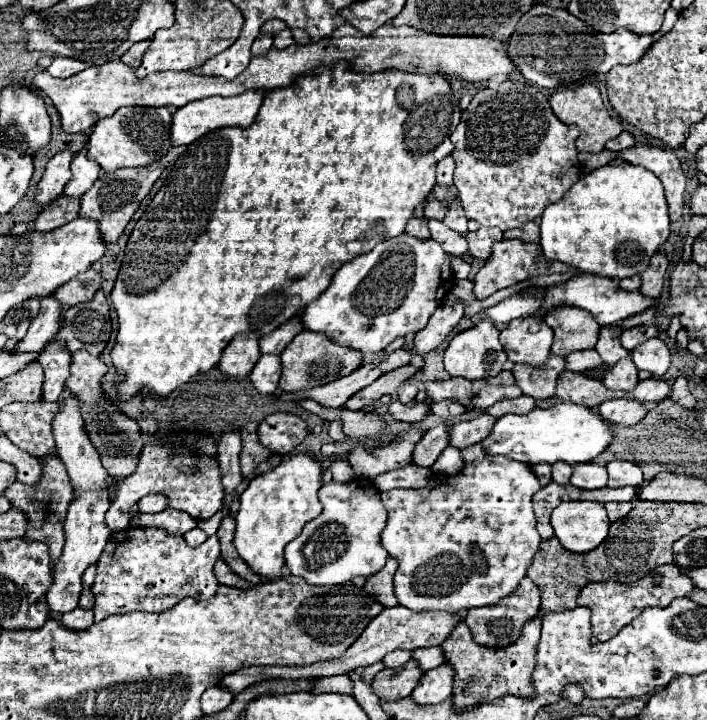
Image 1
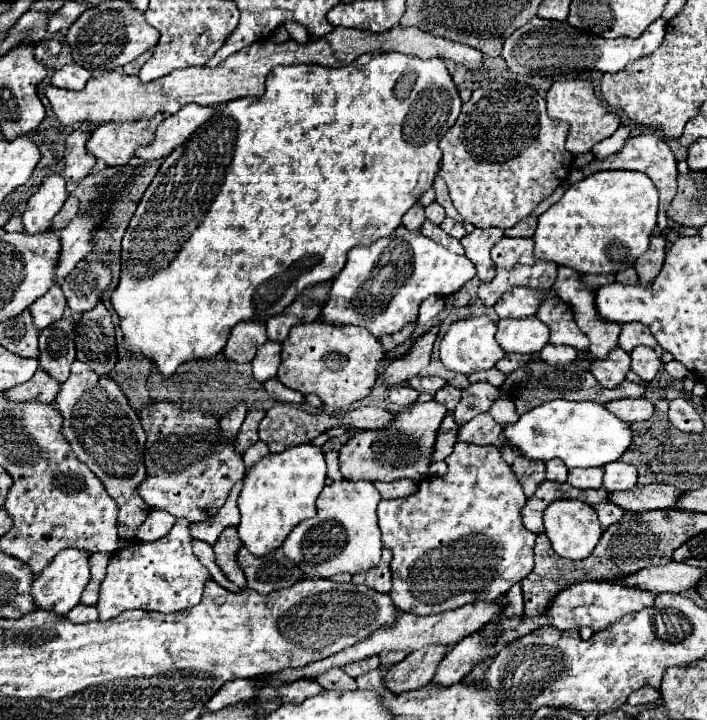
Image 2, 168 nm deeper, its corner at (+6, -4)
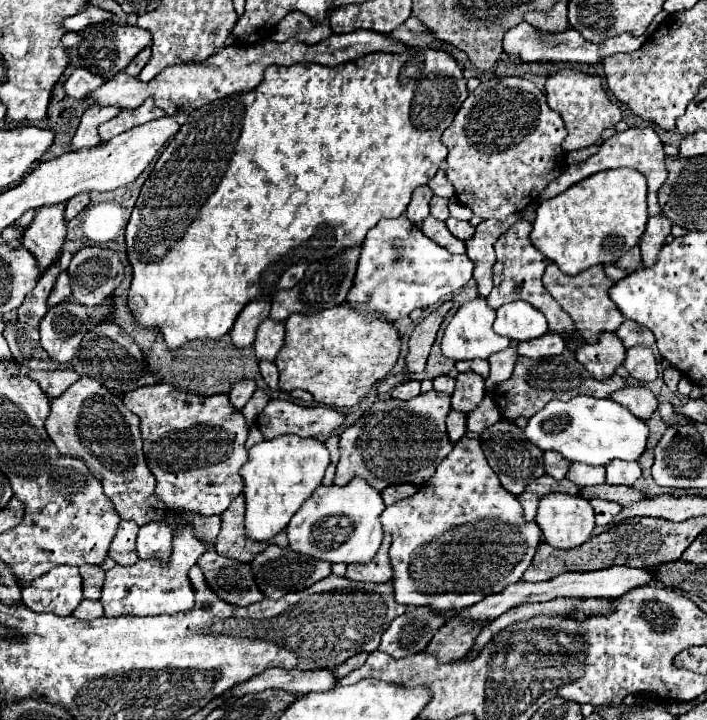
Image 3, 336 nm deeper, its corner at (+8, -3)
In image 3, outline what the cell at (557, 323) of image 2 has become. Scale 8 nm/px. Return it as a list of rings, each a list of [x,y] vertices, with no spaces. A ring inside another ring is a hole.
[[[521,219],[515,225],[511,225],[507,229],[507,233],[503,233],[497,239],[497,243],[495,243],[497,261],[495,261],[495,267],[493,267],[493,283],[495,283],[495,287],[493,287],[491,295],[487,297],[487,303],[489,303],[489,307],[499,309],[501,305],[505,305],[509,301],[523,299],[523,301],[531,303],[533,307],[537,307],[547,317],[551,333],[571,333],[575,329],[571,317],[561,309],[561,305],[547,293],[547,289],[541,283],[543,271],[547,267],[547,259],[545,259],[545,255],[541,255],[533,247],[533,243],[529,239],[529,233],[531,233],[531,223]]]

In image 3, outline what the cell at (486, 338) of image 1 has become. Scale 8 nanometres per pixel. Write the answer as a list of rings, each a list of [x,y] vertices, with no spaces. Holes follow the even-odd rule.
[[[477,297],[465,305],[459,307],[459,311],[451,317],[451,321],[445,327],[445,335],[441,341],[443,355],[455,359],[455,361],[467,361],[467,359],[487,359],[491,353],[503,351],[511,345],[511,339],[505,339],[493,331],[495,311],[487,305],[483,297]]]

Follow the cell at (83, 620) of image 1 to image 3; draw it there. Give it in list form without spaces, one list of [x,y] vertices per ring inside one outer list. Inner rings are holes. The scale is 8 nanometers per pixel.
[[[83,599],[79,603],[79,607],[73,611],[73,617],[77,617],[77,619],[95,619],[101,615],[103,615],[101,601],[91,601],[91,599]]]

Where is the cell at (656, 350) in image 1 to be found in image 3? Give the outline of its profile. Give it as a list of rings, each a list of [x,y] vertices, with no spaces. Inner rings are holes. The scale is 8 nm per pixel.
[[[637,345],[633,349],[627,349],[623,367],[637,381],[649,383],[649,381],[657,379],[657,361],[655,361],[655,355],[653,355],[653,351],[649,347]]]

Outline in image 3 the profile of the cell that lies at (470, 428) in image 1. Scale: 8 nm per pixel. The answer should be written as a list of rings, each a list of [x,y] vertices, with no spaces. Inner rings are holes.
[[[485,397],[481,401],[481,405],[477,405],[477,409],[473,409],[467,415],[467,431],[475,433],[475,435],[481,435],[483,429],[497,423],[499,419],[501,419],[501,413],[497,411],[497,405],[493,403],[491,397]]]

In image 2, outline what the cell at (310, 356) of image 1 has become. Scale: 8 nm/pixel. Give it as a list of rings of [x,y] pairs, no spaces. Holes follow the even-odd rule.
[[[317,320],[291,328],[283,342],[277,378],[291,390],[317,394],[329,410],[341,412],[371,392],[377,380],[375,368],[383,356],[383,346],[365,328],[331,326]]]

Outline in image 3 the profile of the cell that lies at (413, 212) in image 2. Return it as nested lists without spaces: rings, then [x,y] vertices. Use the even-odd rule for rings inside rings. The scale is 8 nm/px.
[[[429,185],[419,187],[419,189],[413,193],[413,199],[411,199],[405,215],[407,215],[413,223],[421,225],[421,221],[429,215],[429,201],[431,201],[431,197],[433,197],[433,191],[429,189]]]

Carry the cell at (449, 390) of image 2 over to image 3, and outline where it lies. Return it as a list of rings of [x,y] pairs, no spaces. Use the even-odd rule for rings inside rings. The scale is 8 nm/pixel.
[[[441,375],[441,377],[437,377],[435,381],[433,381],[433,387],[437,389],[437,391],[443,391],[443,393],[453,393],[453,389],[455,389],[455,379],[453,377],[449,377],[449,375]]]

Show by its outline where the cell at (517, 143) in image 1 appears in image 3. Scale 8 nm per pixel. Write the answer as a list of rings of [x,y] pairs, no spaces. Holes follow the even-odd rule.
[[[499,77],[481,81],[481,85],[469,93],[455,121],[449,129],[445,129],[441,137],[445,147],[449,149],[445,173],[455,187],[455,197],[481,219],[501,221],[513,213],[521,213],[531,201],[539,197],[539,193],[547,187],[549,181],[557,179],[565,171],[567,161],[565,151],[561,149],[565,137],[567,129],[561,115],[551,111],[545,93],[541,93],[535,83],[521,77]]]

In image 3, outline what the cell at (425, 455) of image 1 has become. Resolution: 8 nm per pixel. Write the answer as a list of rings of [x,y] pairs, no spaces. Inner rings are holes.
[[[451,411],[447,415],[447,433],[451,443],[457,443],[467,433],[467,415],[461,411]]]

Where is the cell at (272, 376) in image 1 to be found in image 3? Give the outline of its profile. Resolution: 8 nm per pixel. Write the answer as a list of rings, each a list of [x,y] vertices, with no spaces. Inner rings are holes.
[[[267,317],[257,327],[257,339],[253,343],[257,359],[259,361],[263,361],[263,359],[273,361],[277,351],[283,347],[283,337],[285,337],[285,323]]]

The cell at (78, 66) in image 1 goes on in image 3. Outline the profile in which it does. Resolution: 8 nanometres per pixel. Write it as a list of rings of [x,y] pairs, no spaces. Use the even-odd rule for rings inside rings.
[[[77,69],[67,81],[65,81],[65,93],[73,99],[85,99],[85,95],[91,95],[93,89],[101,87],[103,79],[93,75],[89,69]]]

